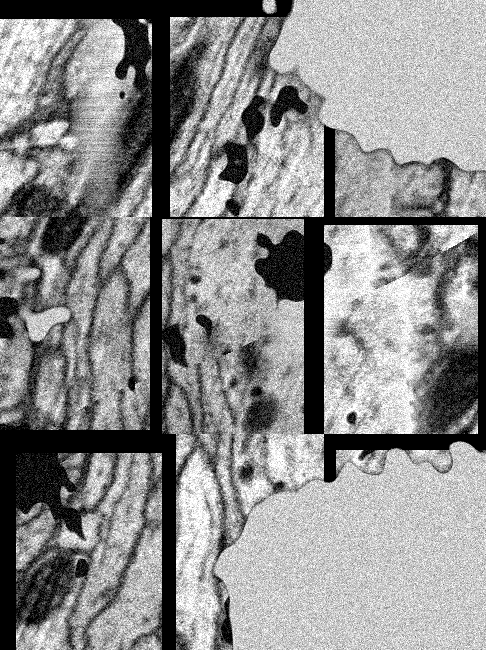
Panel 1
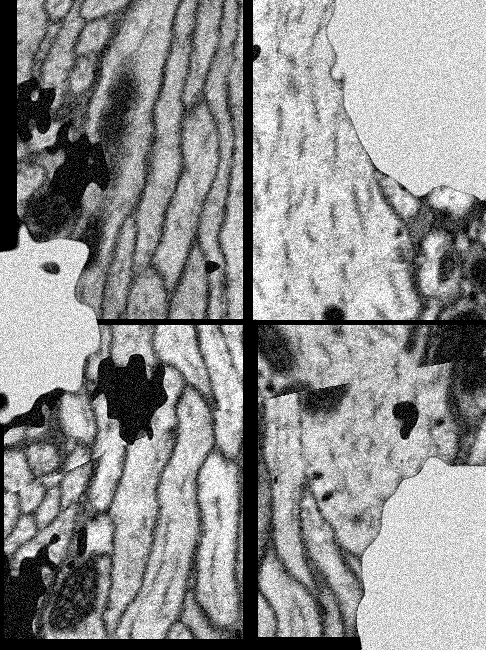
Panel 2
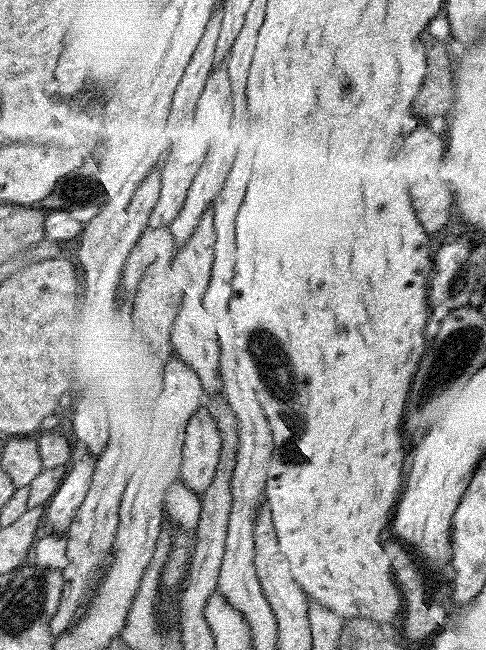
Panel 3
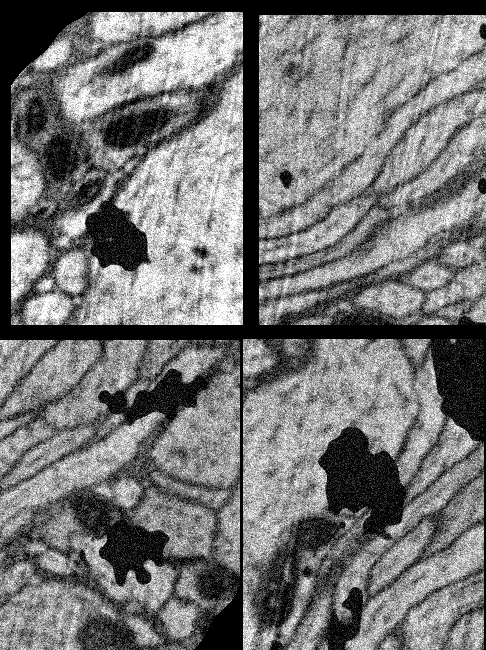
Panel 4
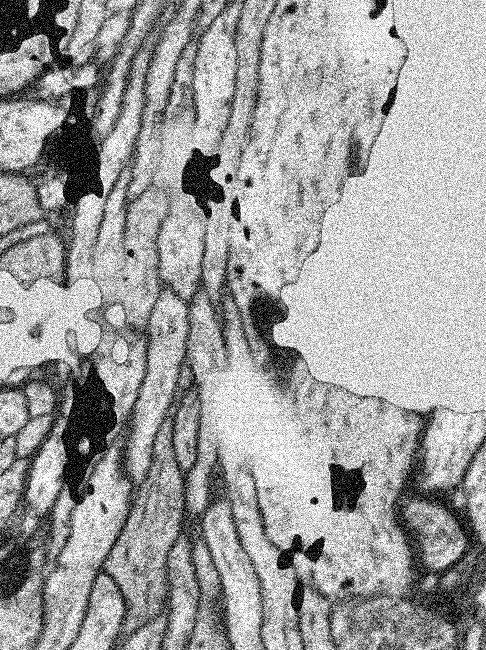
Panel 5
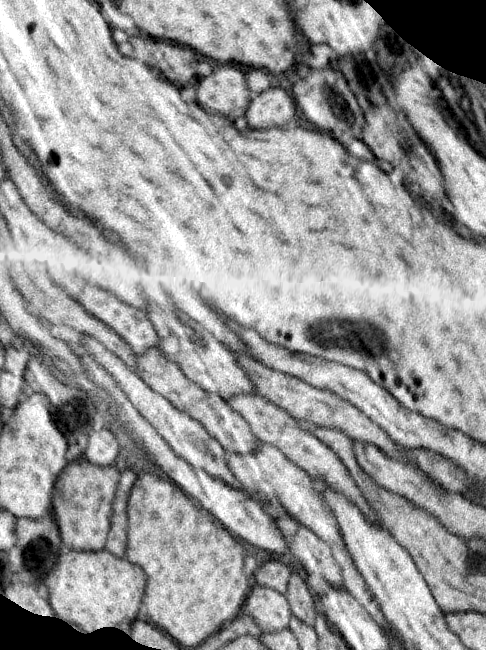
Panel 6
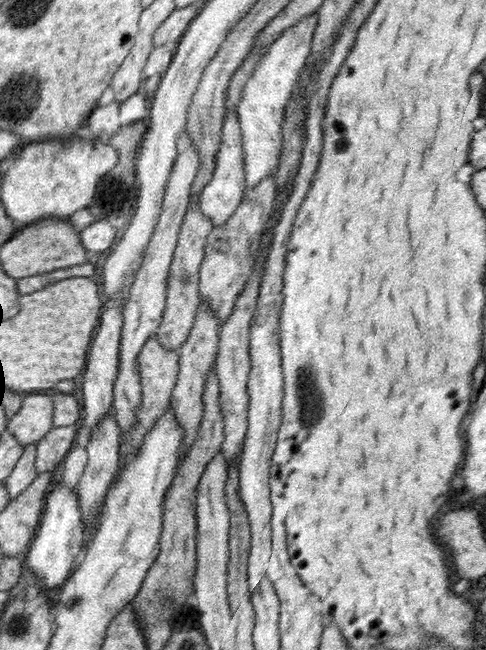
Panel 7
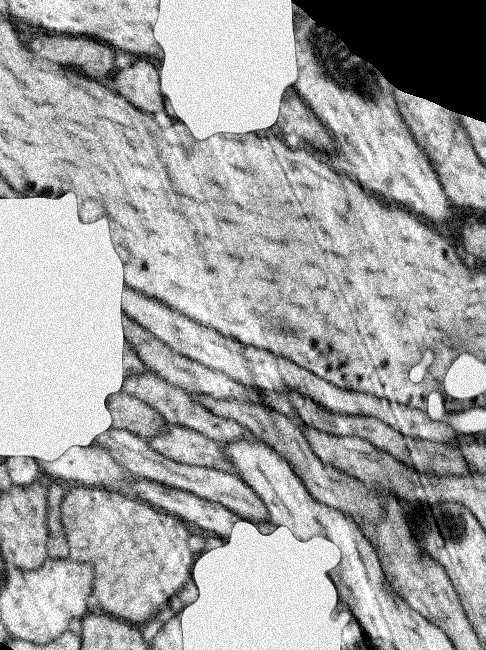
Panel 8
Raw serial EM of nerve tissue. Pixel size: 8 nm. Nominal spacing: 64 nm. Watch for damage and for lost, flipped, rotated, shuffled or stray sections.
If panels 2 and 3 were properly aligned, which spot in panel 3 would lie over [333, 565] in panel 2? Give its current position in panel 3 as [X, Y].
[284, 591]

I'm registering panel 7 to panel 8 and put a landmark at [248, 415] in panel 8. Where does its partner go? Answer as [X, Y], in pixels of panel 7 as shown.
[213, 403]

